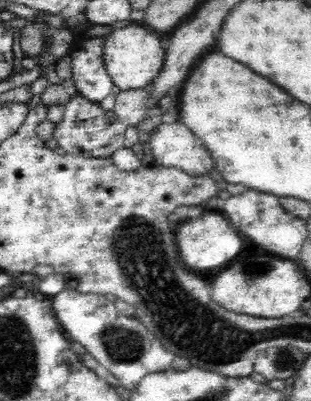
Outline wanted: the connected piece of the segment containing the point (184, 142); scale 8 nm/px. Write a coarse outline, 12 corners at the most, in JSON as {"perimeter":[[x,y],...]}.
{"perimeter":[[180,120],[151,132],[155,162],[191,176],[215,161]]}

